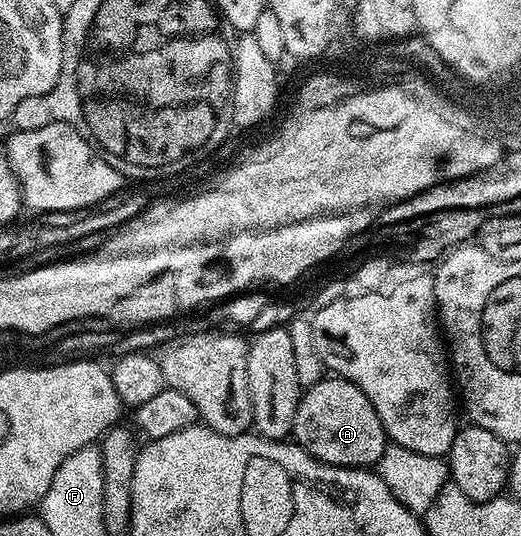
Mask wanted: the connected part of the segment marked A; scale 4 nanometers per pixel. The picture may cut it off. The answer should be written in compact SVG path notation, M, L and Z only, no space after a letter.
M326 375L320 381L315 381L311 386L302 390L297 407L297 415L293 415L291 437L294 444L305 450L311 457L324 461L327 465L346 465L348 467L375 467L380 464L384 446L387 441L383 432L383 424L365 391L357 387L346 377Z

